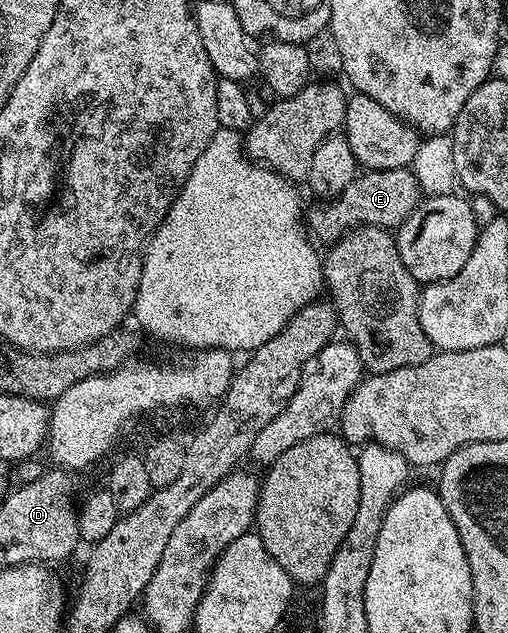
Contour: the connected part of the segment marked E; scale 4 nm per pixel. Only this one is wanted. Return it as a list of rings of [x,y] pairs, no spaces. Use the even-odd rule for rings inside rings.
[[[411,169],[369,170],[361,173],[347,188],[327,204],[306,214],[306,230],[317,243],[335,244],[357,226],[398,228],[422,201],[419,180]]]

